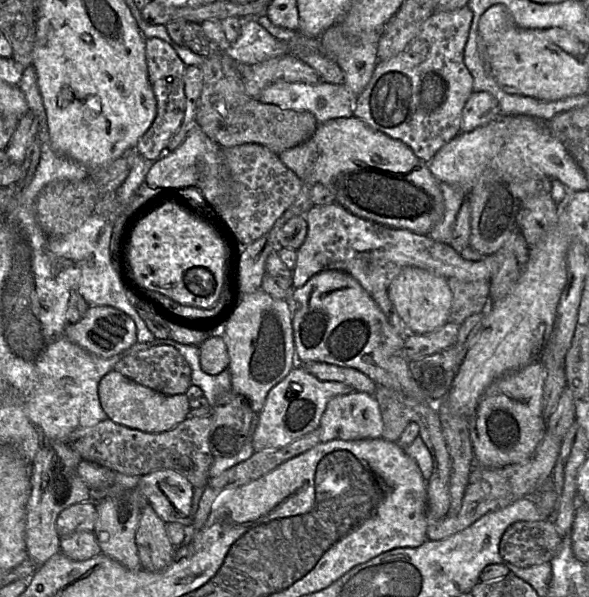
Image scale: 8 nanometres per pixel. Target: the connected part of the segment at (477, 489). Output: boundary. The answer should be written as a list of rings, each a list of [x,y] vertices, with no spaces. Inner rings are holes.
[[[547,430],[534,455],[524,463],[508,465],[497,469],[486,469],[475,463],[470,471],[462,506],[457,515],[447,515],[441,519],[435,519],[429,515],[427,506],[427,539],[435,541],[454,535],[472,525],[485,514],[503,509],[516,500],[533,494],[550,478],[555,461],[560,454],[561,445],[562,440]]]

